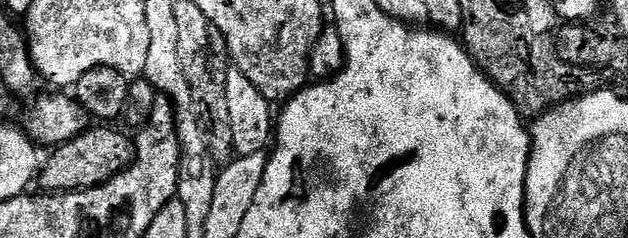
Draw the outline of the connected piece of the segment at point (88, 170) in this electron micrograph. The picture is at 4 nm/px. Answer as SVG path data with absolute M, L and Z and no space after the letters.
M89 128L79 134L71 141L63 142L61 146L56 147L48 159L44 159L42 166L37 174L37 184L45 190L68 190L74 192L80 189L91 189L108 179L114 178L120 171L126 169L133 160L133 146L125 135L111 130L109 128Z

